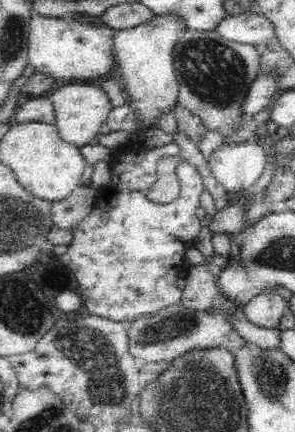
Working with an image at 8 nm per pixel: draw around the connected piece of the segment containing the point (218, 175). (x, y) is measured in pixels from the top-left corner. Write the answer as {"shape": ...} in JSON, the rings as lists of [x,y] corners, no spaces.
{"shape":[[[259,140],[223,144],[211,156],[209,168],[215,179],[229,193],[240,193],[262,175],[266,154]]]}

